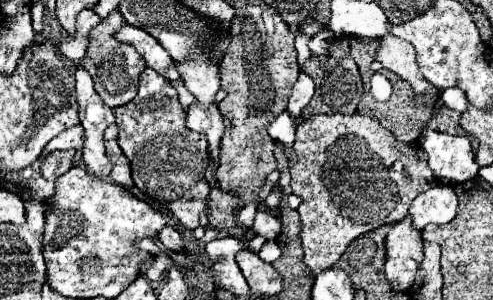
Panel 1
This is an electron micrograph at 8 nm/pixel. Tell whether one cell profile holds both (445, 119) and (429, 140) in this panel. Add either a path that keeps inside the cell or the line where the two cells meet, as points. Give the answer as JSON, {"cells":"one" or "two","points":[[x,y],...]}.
{"cells":"two","points":[[427,126],[430,129],[433,129],[437,132],[468,137],[470,139],[472,149],[476,155]]}

